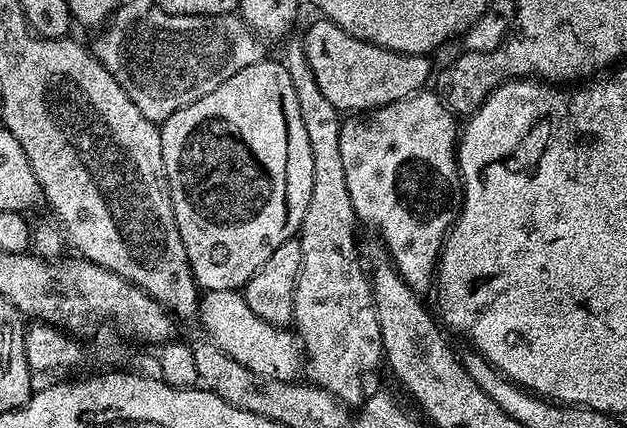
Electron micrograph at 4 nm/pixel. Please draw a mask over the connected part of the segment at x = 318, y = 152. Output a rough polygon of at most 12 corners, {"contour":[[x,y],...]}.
{"contour":[[301,41],[283,64],[311,142],[292,328],[303,373],[346,407],[382,388],[342,114]]}

